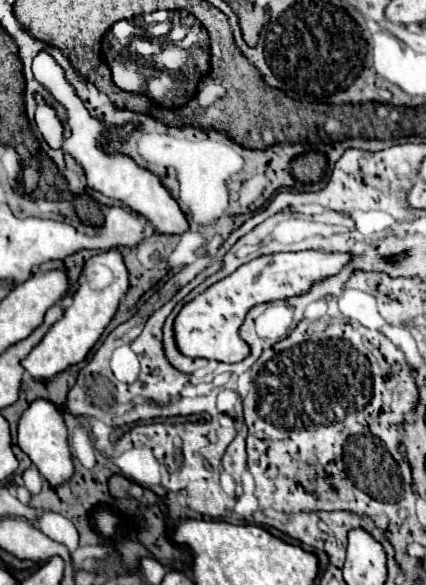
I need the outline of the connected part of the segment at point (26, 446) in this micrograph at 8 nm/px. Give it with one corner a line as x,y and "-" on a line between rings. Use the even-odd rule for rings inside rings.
34,400
22,414
20,424
18,424
18,446
32,464
38,468
44,480
48,480
50,486
60,486
64,484
72,472
72,456
70,456
70,446
68,446
68,430
64,426
64,418
60,410
46,400

